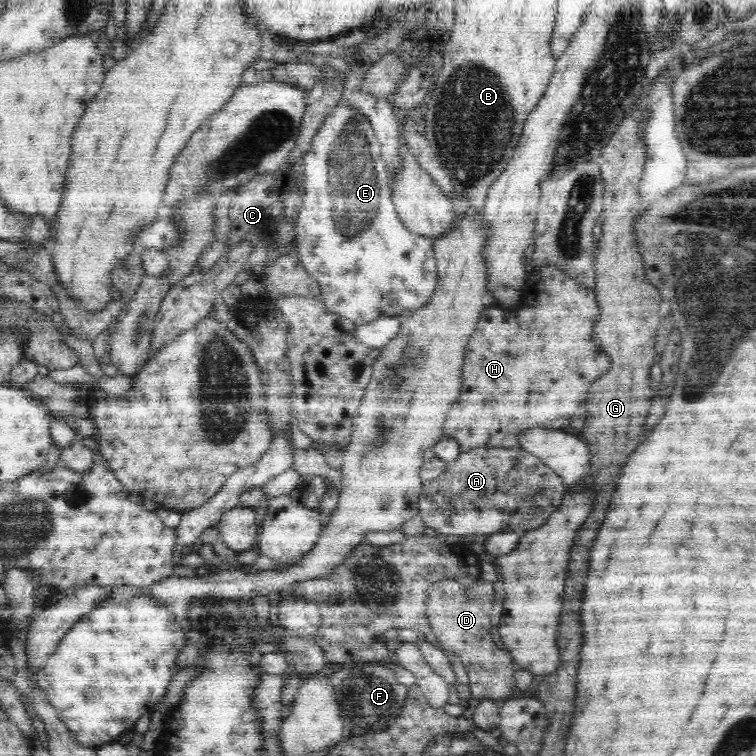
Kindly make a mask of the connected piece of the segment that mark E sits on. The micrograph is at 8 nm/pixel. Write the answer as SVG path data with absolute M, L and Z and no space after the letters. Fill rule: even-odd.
M337 106L320 124L318 132L312 137L310 150L303 156L304 189L299 199L299 210L296 212L296 238L298 238L298 253L308 274L320 285L320 298L325 302L327 309L333 313L340 314L362 326L384 316L400 316L406 310L420 310L424 308L432 294L436 290L436 280L438 278L436 259L434 258L434 243L425 236L414 234L411 230L404 227L404 224L397 216L397 212L392 200L392 186L383 163L383 151L381 144L376 138L374 129L358 109L352 106Z

